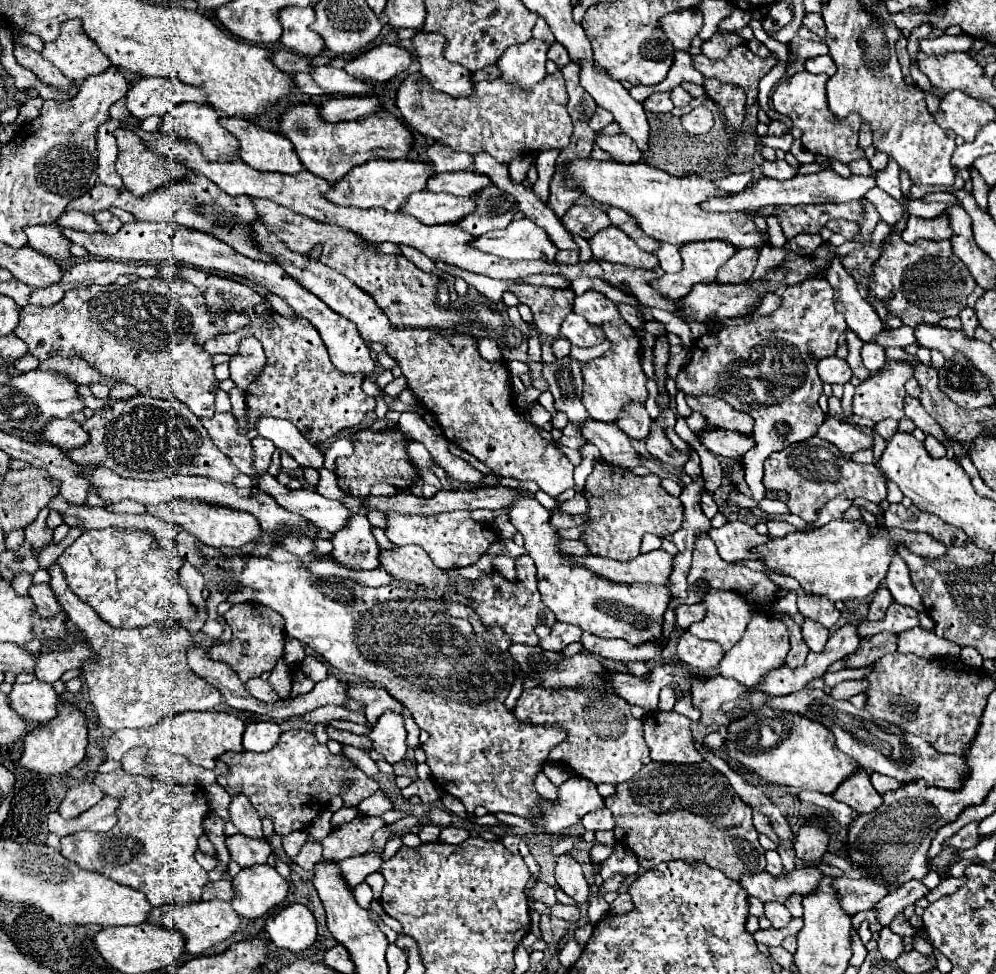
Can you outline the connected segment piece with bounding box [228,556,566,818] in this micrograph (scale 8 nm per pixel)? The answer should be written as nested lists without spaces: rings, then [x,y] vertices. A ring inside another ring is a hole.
[[[246,556],[244,560],[244,576],[242,576],[242,582],[240,582],[240,590],[236,594],[230,594],[228,602],[232,604],[238,604],[238,602],[260,602],[272,610],[276,610],[278,614],[282,614],[282,618],[286,620],[286,634],[292,636],[292,638],[298,638],[302,644],[310,646],[318,656],[322,656],[326,662],[330,662],[334,668],[346,672],[346,674],[354,674],[362,680],[368,680],[376,686],[382,686],[388,690],[390,696],[394,696],[408,712],[410,716],[414,718],[414,722],[426,730],[430,734],[430,738],[426,740],[426,744],[422,744],[424,752],[426,752],[426,764],[430,766],[432,770],[432,778],[452,796],[456,796],[464,806],[466,810],[472,814],[476,806],[484,806],[490,814],[496,814],[496,812],[508,812],[508,814],[516,814],[516,816],[522,816],[522,818],[528,818],[528,816],[540,816],[540,794],[536,792],[534,788],[534,778],[536,774],[540,774],[544,762],[548,760],[548,754],[554,746],[558,746],[560,742],[566,740],[566,732],[562,726],[536,726],[536,724],[524,724],[520,720],[516,720],[514,712],[508,710],[504,706],[504,700],[508,698],[508,692],[512,688],[512,682],[516,680],[516,662],[512,660],[510,652],[508,650],[500,650],[496,644],[480,638],[474,634],[472,626],[468,620],[462,620],[462,618],[454,618],[448,614],[446,610],[446,604],[438,604],[434,600],[410,600],[410,598],[400,598],[400,600],[394,600],[394,596],[412,596],[408,590],[396,590],[396,588],[390,588],[390,586],[382,586],[382,588],[370,588],[370,586],[364,586],[364,584],[356,584],[348,578],[338,578],[338,576],[314,576],[304,564],[296,564],[296,562],[288,562],[288,564],[278,564],[278,562],[272,562],[270,558],[256,558],[256,556]]]

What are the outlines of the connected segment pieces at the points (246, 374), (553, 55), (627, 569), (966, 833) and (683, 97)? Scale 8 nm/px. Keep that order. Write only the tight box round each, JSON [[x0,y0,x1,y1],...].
[[230,336,266,390],[548,44,570,68],[578,550,672,584],[944,822,980,852],[670,86,692,108]]

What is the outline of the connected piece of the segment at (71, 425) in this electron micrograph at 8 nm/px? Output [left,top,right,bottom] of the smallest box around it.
[42,420,88,450]

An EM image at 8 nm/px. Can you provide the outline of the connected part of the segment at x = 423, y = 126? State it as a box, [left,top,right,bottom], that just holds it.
[396,70,572,164]

